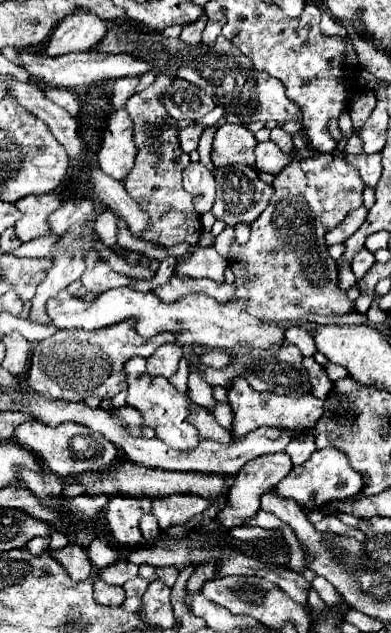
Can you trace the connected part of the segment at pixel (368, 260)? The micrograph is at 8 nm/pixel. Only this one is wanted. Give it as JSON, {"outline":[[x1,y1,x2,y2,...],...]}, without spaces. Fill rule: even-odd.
{"outline":[[361,249,357,255,355,255,355,261,353,261,353,265,351,265,351,269,353,269,353,273,355,273,355,277,357,279,361,279,369,269,371,269,371,265,375,263,375,259,373,259,373,253,369,251,369,249]]}

